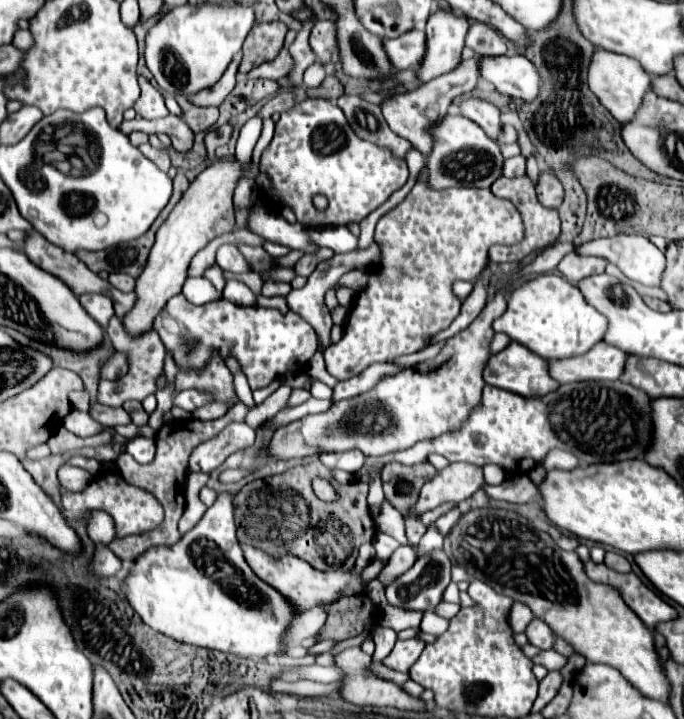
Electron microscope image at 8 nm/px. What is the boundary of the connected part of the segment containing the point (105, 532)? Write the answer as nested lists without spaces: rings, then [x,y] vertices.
[[[93,512],[89,526],[87,526],[87,532],[95,542],[101,542],[107,546],[113,540],[113,522],[109,520],[109,516],[105,516],[105,512],[103,514]]]

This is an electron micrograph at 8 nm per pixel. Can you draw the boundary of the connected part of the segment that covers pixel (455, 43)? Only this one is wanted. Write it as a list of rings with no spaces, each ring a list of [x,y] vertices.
[[[437,8],[427,20],[427,54],[417,70],[419,80],[429,82],[451,72],[459,64],[469,30],[467,18],[453,8]]]

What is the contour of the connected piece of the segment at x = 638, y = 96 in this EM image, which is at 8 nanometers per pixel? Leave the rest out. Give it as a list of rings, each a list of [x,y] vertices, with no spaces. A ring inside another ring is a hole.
[[[597,48],[593,58],[591,58],[591,66],[589,66],[589,88],[591,92],[595,92],[595,96],[599,98],[599,102],[621,122],[627,124],[637,116],[637,110],[643,104],[643,96],[651,90],[653,78],[641,68],[641,64],[629,56],[623,54],[615,54],[615,52],[607,52]]]

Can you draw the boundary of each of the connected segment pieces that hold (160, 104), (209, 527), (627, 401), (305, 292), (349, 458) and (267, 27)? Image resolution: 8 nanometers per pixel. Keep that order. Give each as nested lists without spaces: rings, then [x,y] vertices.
[[[139,76],[139,86],[141,86],[141,96],[135,104],[135,112],[147,120],[157,120],[157,118],[165,118],[169,114],[163,96],[159,94],[157,88],[153,88],[149,84],[149,80],[145,80],[143,76]]]
[[[219,492],[215,504],[207,508],[201,522],[177,544],[171,548],[151,548],[139,556],[133,570],[125,578],[127,598],[145,624],[179,642],[227,652],[239,658],[267,660],[269,656],[281,656],[287,650],[283,642],[285,632],[301,612],[281,592],[275,592],[275,588],[259,580],[245,562],[235,536],[237,528],[233,520],[233,498],[235,496],[231,492]]]
[[[621,380],[563,384],[555,392],[543,398],[523,398],[509,390],[487,384],[483,388],[481,404],[471,410],[471,416],[467,416],[467,420],[455,432],[447,432],[447,436],[439,436],[435,440],[423,440],[409,450],[385,454],[385,458],[389,458],[389,462],[395,460],[411,466],[427,460],[427,454],[435,452],[445,456],[449,462],[471,462],[477,466],[495,464],[509,474],[527,474],[535,466],[539,466],[549,454],[549,450],[553,448],[575,454],[579,460],[579,466],[585,468],[591,464],[611,464],[611,462],[623,462],[633,458],[645,458],[645,452],[651,448],[651,444],[653,444],[651,396],[647,396],[645,392],[641,392],[631,384],[623,384]]]
[[[371,244],[367,250],[361,250],[361,252],[359,250],[353,250],[353,252],[347,252],[347,254],[335,254],[331,260],[321,262],[315,268],[313,274],[309,276],[309,280],[307,280],[307,283],[301,290],[291,290],[287,294],[289,308],[293,312],[297,312],[303,320],[307,320],[315,328],[321,350],[325,350],[325,348],[331,346],[331,326],[333,326],[333,320],[331,320],[329,310],[325,308],[325,294],[327,294],[327,290],[333,288],[345,272],[349,272],[353,268],[369,268],[369,266],[377,264],[377,260],[379,260],[379,248],[377,248],[377,244]]]
[[[347,450],[347,452],[323,452],[319,454],[319,460],[329,468],[339,468],[345,472],[355,472],[365,464],[365,456],[359,450]]]
[[[281,22],[255,24],[243,44],[243,60],[239,72],[247,74],[251,68],[275,60],[281,52],[283,36],[285,34],[281,34]]]

